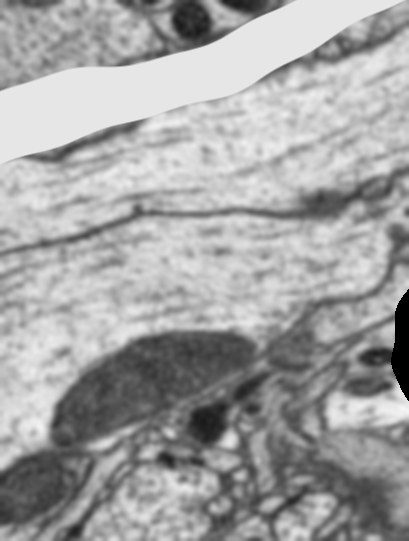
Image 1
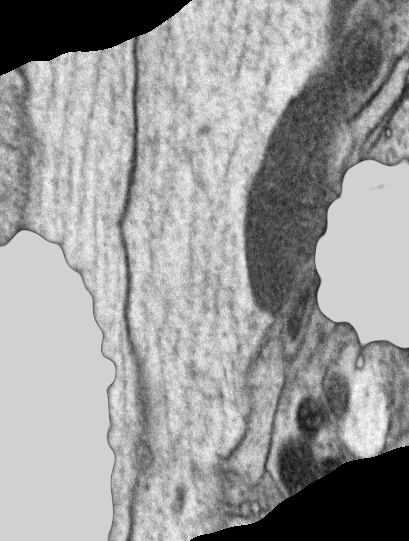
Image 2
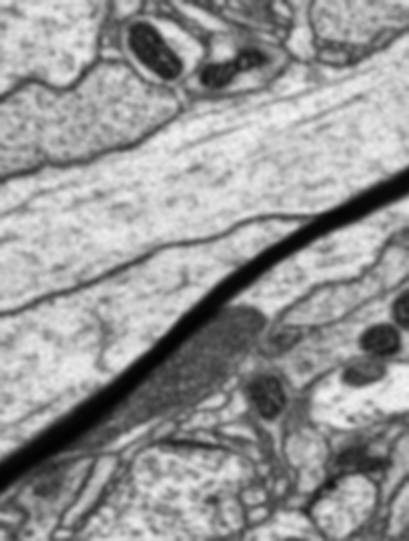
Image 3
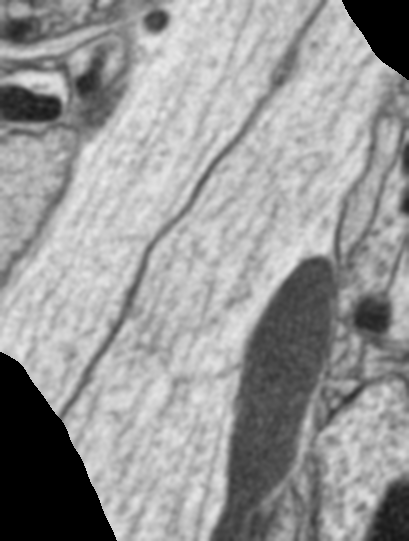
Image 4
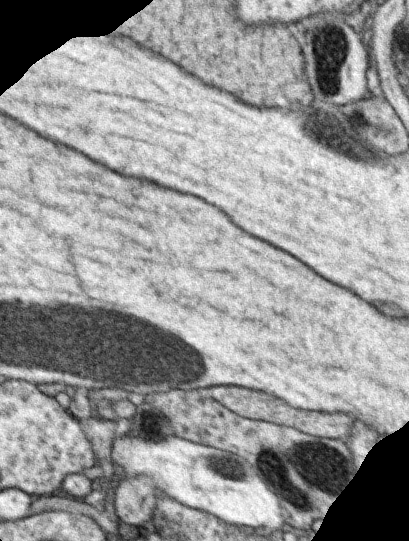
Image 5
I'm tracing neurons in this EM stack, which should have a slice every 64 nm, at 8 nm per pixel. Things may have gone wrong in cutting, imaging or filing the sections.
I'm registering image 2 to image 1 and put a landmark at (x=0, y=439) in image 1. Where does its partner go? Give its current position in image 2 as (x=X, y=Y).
(x=307, y=37)

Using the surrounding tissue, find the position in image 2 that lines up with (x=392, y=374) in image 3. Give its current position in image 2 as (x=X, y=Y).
(x=348, y=414)

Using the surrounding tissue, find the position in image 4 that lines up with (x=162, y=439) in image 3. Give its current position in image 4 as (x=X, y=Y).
(x=324, y=416)

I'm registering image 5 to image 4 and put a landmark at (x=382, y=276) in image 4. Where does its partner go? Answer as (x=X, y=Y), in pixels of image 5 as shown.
(x=193, y=432)

